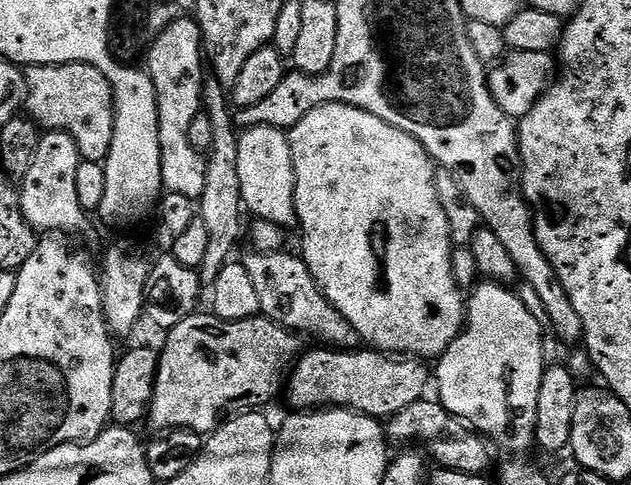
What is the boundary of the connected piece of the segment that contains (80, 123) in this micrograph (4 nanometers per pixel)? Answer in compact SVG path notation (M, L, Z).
M82 62L58 66L27 66L24 67L24 72L29 85L29 97L24 105L28 117L46 131L68 132L75 140L84 161L104 163L111 152L111 136L115 136L113 89L107 76L103 76L99 68Z

